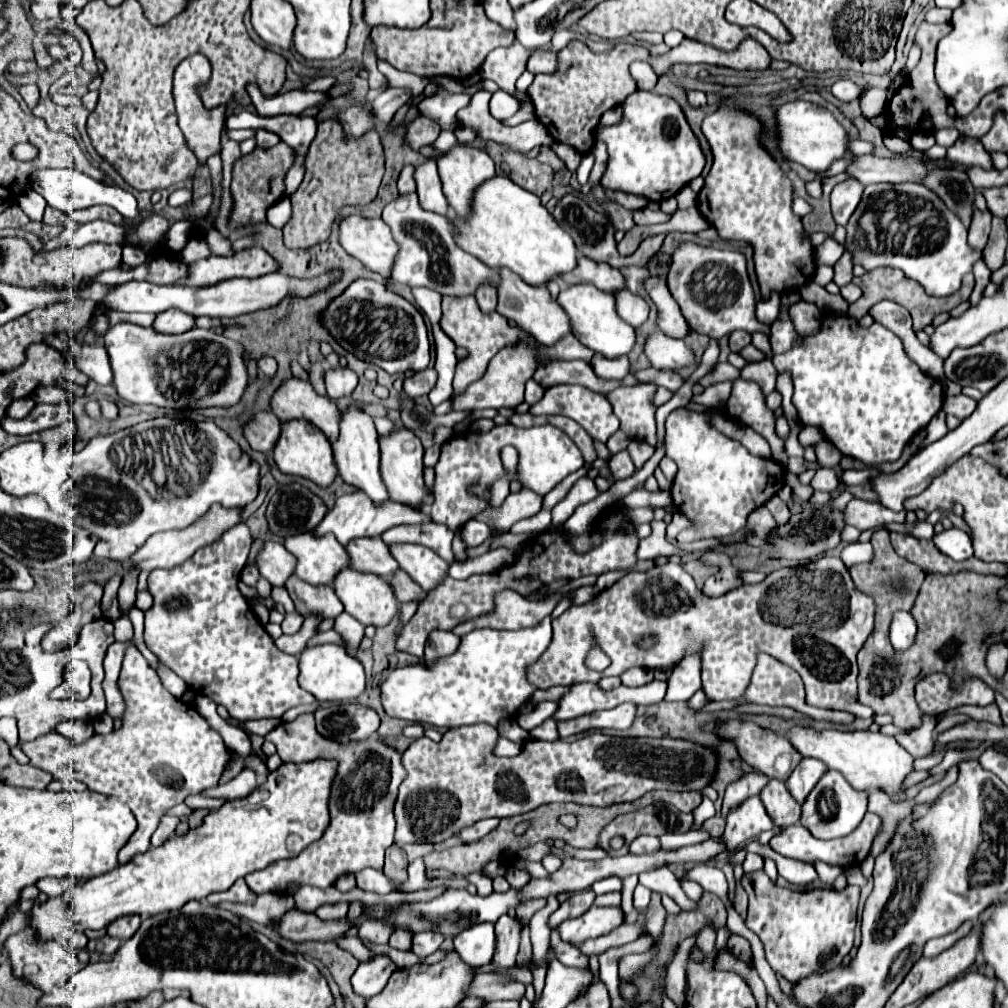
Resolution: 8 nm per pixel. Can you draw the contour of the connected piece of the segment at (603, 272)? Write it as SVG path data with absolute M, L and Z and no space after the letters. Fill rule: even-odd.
M585 256L579 258L575 272L569 272L567 276L561 276L561 278L569 284L583 284L583 282L593 284L599 290L609 292L609 294L627 288L627 282L625 282L625 276L621 274L621 270L611 268L609 264L603 264L603 262L587 260Z

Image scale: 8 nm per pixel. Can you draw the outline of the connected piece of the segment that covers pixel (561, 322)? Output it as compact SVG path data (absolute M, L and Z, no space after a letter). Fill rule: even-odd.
M505 268L499 270L499 274L503 276L503 284L499 284L499 292L497 292L499 294L499 304L497 304L499 314L515 320L519 328L523 328L525 332L531 332L531 336L535 336L543 346L555 346L561 338L573 334L573 324L567 312L559 308L555 300L551 300L547 288L529 286L519 276L515 276L515 272L507 272Z

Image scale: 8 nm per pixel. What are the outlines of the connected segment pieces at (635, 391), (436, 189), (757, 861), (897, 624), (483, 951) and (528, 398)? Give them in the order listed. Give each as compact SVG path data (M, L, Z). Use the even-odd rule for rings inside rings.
M639 384L639 386L623 386L607 394L607 400L611 402L615 416L621 420L621 430L625 430L633 440L645 440L651 446L655 446L655 410L657 410L651 404L653 392L655 384Z
M427 160L415 170L415 182L417 182L419 204L423 210L435 210L439 214L449 212L449 204L441 190L441 178L435 160Z
M747 854L745 862L743 862L743 870L745 874L751 874L751 872L757 872L757 870L763 870L763 858L759 854Z
M897 612L893 616L891 644L897 652L905 652L915 644L915 618L909 612Z
M489 922L477 924L475 928L461 932L453 942L455 942L455 952L461 956L465 964L485 966L491 962L491 956L495 952L493 924Z
M527 380L527 384L525 384L525 402L529 406L533 406L535 402L539 402L543 398L543 392L545 392L545 388L539 386L535 380Z

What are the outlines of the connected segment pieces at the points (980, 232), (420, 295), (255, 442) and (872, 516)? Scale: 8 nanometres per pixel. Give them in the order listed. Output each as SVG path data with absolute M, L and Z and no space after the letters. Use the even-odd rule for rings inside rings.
M975 209L973 220L969 226L969 240L971 246L977 246L978 250L983 250L987 243L987 236L991 229L992 214L989 211Z
M413 290L417 306L425 312L425 316L431 320L431 324L439 324L441 318L441 294L435 290Z
M259 412L247 426L245 438L251 448L263 454L273 452L273 444L279 442L281 436L281 420L273 412Z
M853 498L847 504L847 525L855 526L859 530L877 530L879 526L891 522L905 522L907 510L893 512L883 508L879 502L869 502L863 498Z

